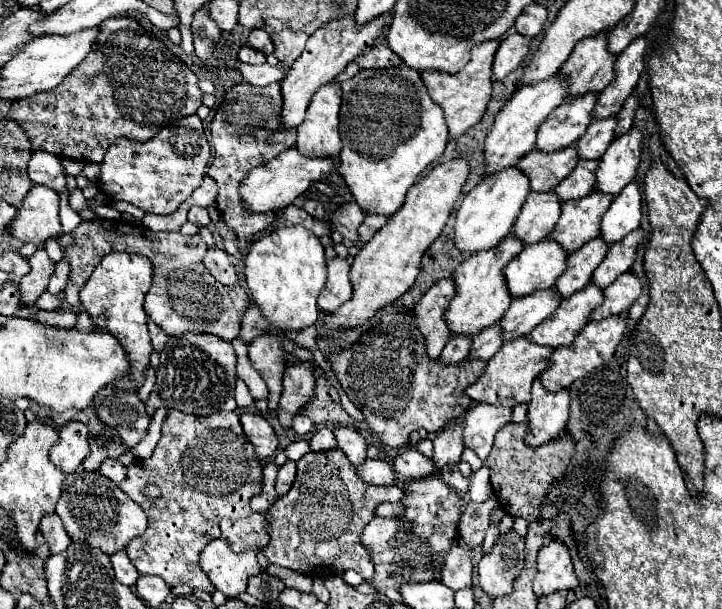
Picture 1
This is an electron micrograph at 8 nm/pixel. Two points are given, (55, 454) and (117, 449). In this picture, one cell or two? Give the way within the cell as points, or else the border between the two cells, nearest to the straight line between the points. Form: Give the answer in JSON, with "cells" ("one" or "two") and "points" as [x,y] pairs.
{"cells":"two","points":[[81,467],[82,462],[87,458],[87,455],[90,451],[90,445],[88,442],[88,427],[86,421]]}

